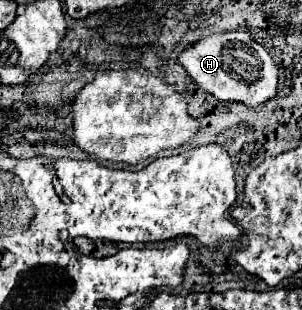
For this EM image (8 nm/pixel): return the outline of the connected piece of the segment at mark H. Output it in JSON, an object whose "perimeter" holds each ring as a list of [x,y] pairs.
{"perimeter":[[[243,30],[203,36],[187,46],[177,60],[199,88],[223,102],[237,100],[247,106],[257,106],[273,98],[277,92],[277,66],[273,64],[271,54]]]}

